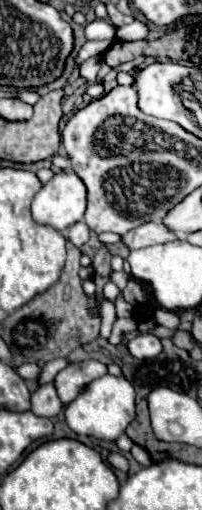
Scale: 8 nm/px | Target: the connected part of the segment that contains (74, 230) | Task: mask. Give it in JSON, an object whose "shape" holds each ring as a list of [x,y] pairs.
{"shape":[[[80,220],[80,222],[76,222],[74,226],[68,228],[68,240],[70,240],[72,244],[76,244],[78,248],[80,248],[82,244],[86,244],[88,238],[90,238],[90,228],[88,228],[88,224],[86,224],[84,220]]]}

